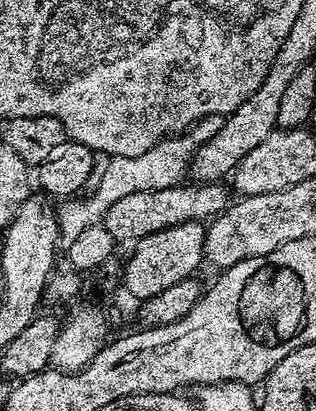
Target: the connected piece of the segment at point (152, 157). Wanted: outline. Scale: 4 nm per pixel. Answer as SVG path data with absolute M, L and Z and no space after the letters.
M203 126L203 130L199 130L199 134L195 134L195 138L187 137L184 132L178 136L163 139L153 148L149 148L149 152L141 152L141 156L111 158L108 166L103 170L103 175L101 175L102 170L98 175L98 178L100 177L99 187L95 191L92 189L82 196L68 198L58 203L55 215L59 225L60 247L66 248L69 244L73 244L75 237L80 232L85 232L85 228L100 225L105 212L109 212L109 208L113 204L117 204L117 200L121 200L121 196L129 196L132 192L169 188L171 178L175 178L175 174L171 174L171 158L175 158L175 154L183 154L183 150L187 150L187 146L191 146L191 142L199 142L199 138L203 138L203 134L207 134L207 126Z

